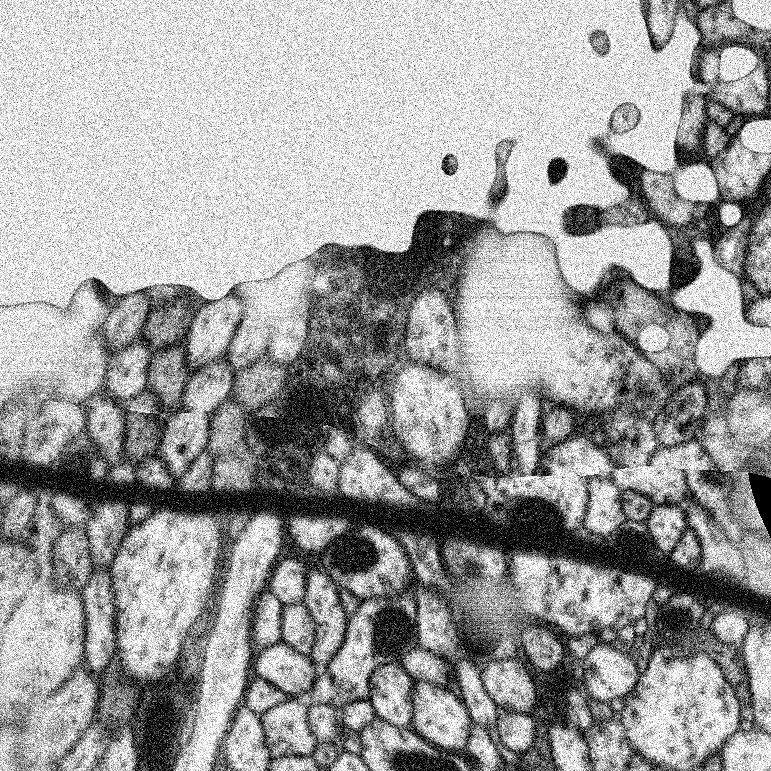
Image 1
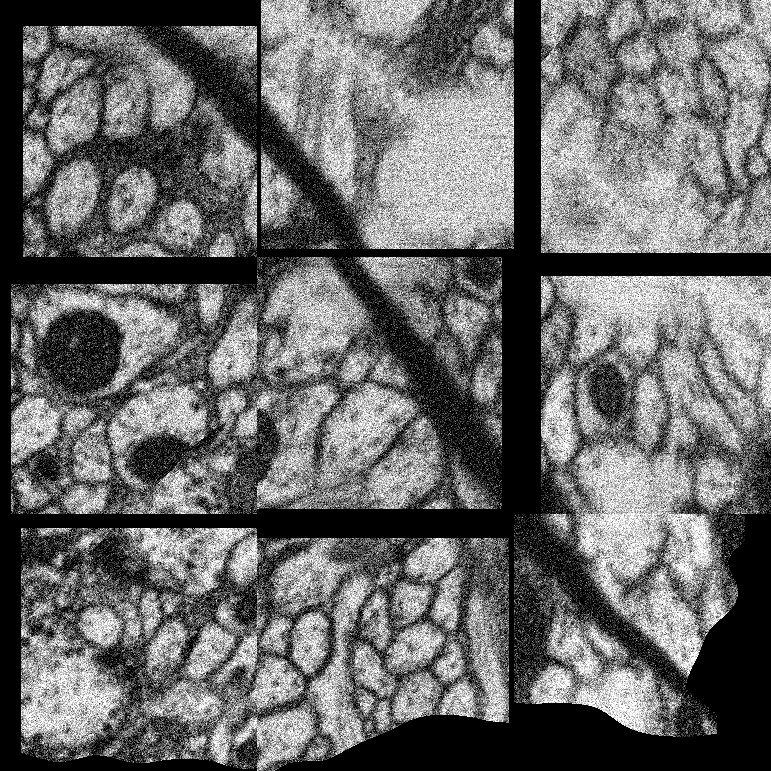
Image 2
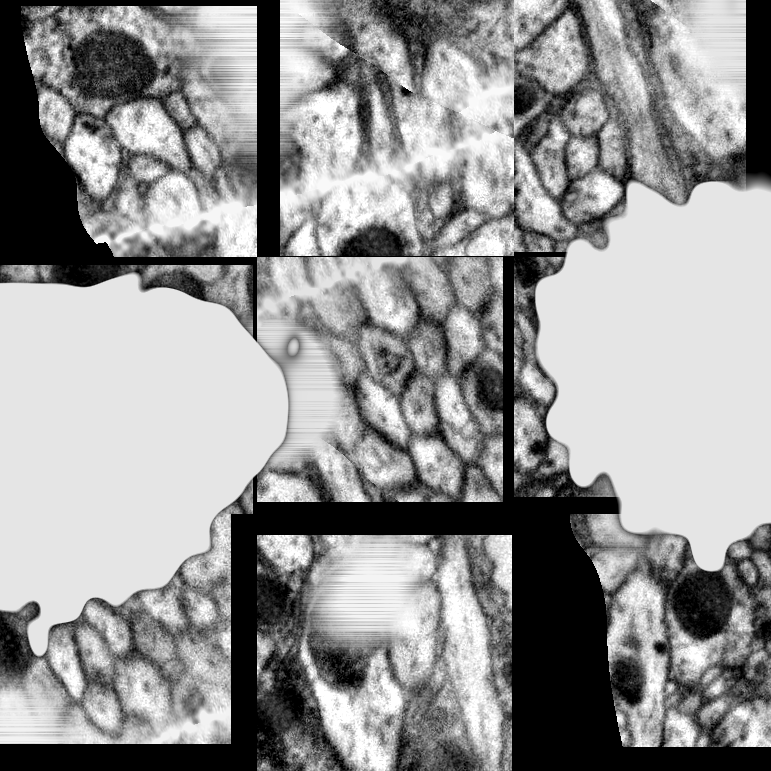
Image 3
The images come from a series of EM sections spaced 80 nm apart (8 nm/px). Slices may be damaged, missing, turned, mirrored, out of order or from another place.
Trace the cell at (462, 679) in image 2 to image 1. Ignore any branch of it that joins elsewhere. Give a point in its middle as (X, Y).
(245, 749)

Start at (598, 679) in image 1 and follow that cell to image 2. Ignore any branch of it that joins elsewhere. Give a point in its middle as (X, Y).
(99, 626)

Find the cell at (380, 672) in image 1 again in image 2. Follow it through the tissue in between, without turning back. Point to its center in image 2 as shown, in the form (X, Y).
(310, 644)

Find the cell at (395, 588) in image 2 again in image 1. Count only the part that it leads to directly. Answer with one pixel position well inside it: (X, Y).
(298, 625)

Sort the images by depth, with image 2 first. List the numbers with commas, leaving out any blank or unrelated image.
2, 3, 1

